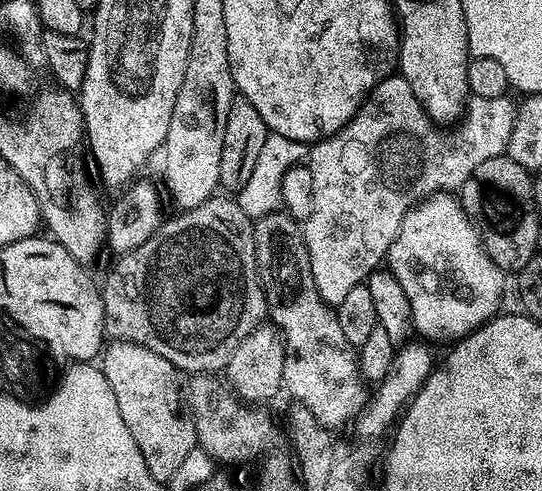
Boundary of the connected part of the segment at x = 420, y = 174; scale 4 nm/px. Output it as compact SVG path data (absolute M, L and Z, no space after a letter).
M395 73L371 89L348 125L309 148L310 199L314 208L301 228L310 254L312 281L327 307L337 309L352 288L363 286L367 277L383 266L404 217L422 200L432 195L457 192L474 176L476 169L484 165L484 161L505 152L519 110L512 99L473 97L467 102L460 122L447 129L430 118L420 101L416 101L412 85L408 85L401 73Z

